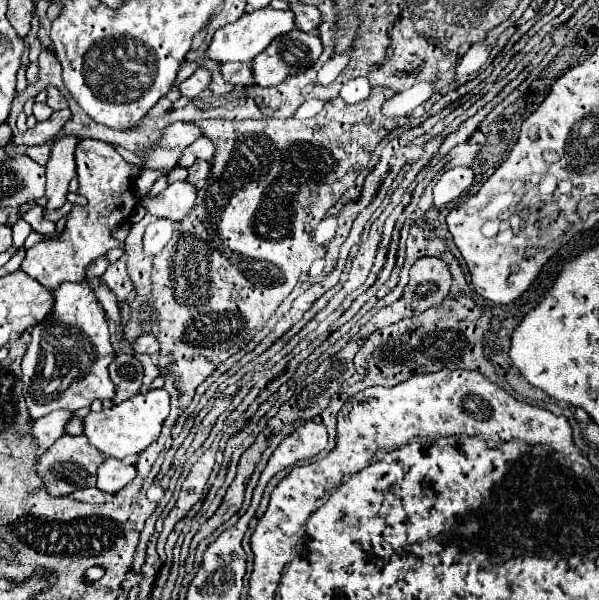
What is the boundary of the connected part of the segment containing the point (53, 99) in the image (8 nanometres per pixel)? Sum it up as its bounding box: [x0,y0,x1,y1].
[47,86,67,110]

